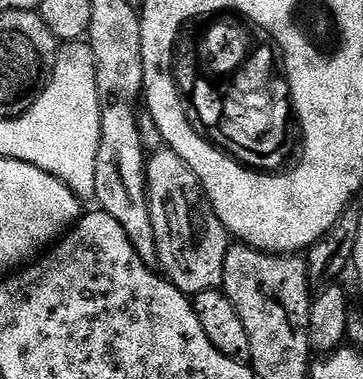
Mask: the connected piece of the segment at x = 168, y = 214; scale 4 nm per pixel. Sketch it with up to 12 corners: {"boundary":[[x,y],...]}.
{"boundary":[[148,156],[166,279],[191,298],[223,285],[230,237],[194,170]]}

